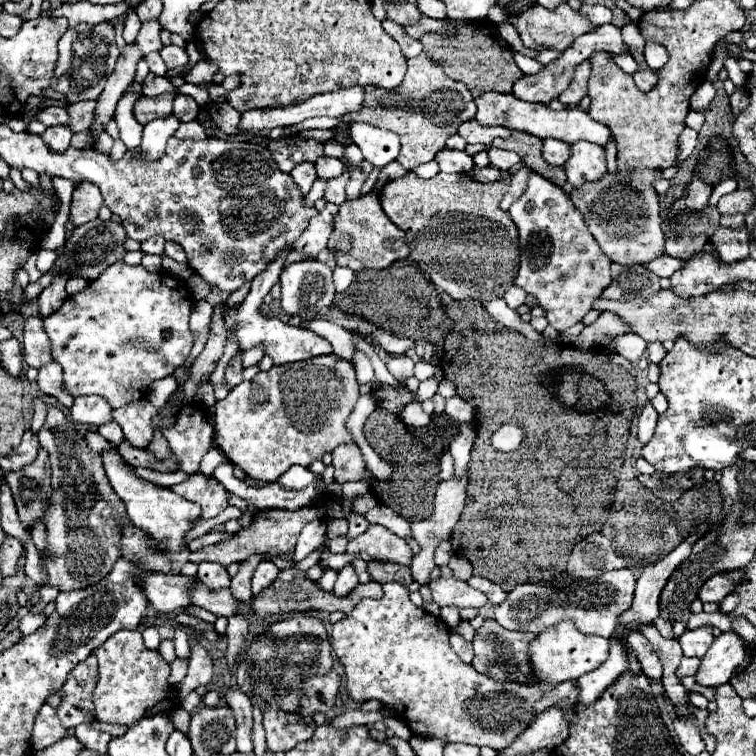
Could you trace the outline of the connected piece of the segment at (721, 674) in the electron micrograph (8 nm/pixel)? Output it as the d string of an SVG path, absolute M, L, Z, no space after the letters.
M726 631L714 639L708 653L702 657L702 665L696 673L700 685L720 687L730 681L736 667L746 657L744 639L736 631Z

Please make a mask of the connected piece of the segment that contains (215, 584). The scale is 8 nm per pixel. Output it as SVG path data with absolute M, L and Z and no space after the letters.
M202 561L198 565L198 579L212 591L230 587L230 575L228 569L220 563L210 563L210 561Z

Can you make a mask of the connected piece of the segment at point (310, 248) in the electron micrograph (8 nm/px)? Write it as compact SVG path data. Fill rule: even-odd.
M328 203L320 213L318 217L314 217L310 221L310 225L306 227L306 231L302 233L302 237L298 237L298 241L294 243L294 249L300 251L302 255L306 255L308 261L316 259L318 253L322 249L326 249L326 243L328 243L328 237L332 233L332 219L334 215L338 213L338 207Z

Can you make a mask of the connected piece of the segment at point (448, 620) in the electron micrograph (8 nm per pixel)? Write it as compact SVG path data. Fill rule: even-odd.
M454 606L440 608L440 618L449 627L456 626L461 620L459 609Z

